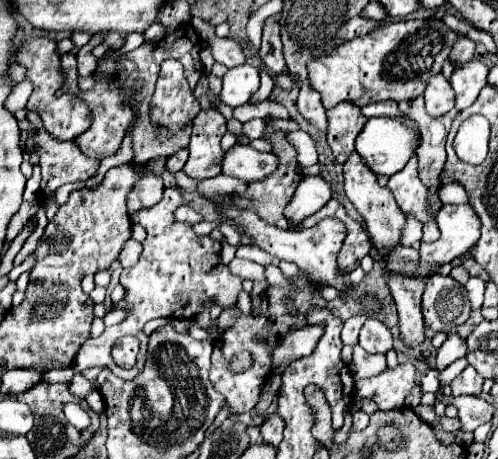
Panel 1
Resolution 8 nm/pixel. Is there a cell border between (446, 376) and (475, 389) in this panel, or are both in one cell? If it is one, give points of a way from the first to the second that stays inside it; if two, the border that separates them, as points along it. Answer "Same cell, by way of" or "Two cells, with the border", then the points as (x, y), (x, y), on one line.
Two cells, with the border (450, 384), (468, 365)

